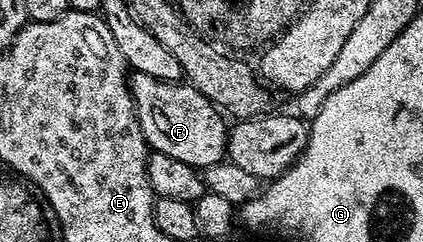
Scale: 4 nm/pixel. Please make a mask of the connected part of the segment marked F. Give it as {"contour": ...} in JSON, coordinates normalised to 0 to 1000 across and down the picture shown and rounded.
{"contour":[[[331,293],[307,314],[305,339],[333,550],[357,624],[378,624],[390,632],[390,649],[437,665],[437,682],[463,698],[530,669],[537,640],[539,496],[522,471],[520,446],[496,426],[463,360],[423,335],[392,343]]]}

